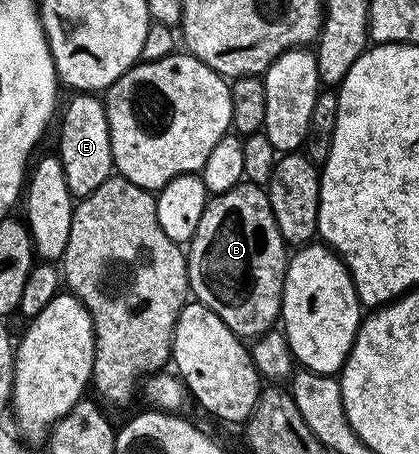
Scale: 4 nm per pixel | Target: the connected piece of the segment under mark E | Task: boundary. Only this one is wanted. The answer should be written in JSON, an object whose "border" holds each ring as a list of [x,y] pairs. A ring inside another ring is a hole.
{"border":[[[79,93],[67,103],[67,108],[62,108],[61,119],[63,115],[63,128],[59,131],[59,148],[57,154],[61,165],[65,169],[65,185],[69,185],[72,196],[76,200],[84,199],[101,181],[105,181],[113,174],[115,162],[113,161],[113,149],[109,145],[109,121],[107,120],[106,102],[95,93]]]}

